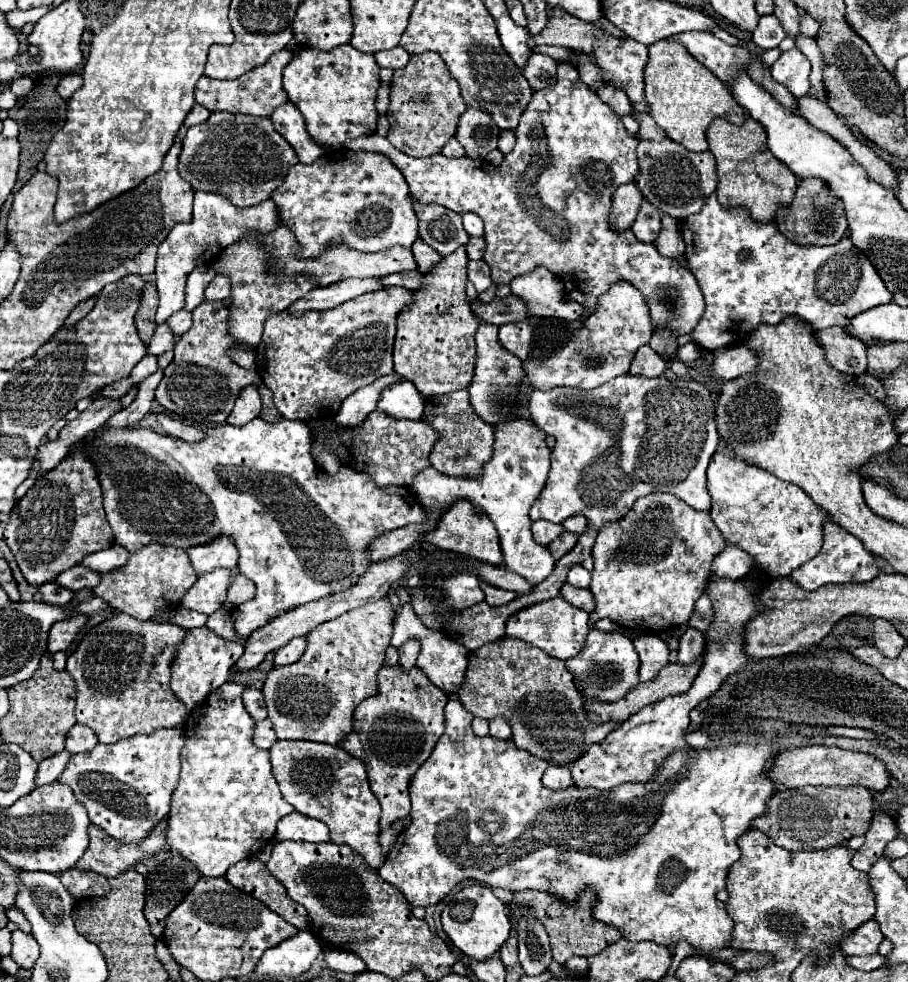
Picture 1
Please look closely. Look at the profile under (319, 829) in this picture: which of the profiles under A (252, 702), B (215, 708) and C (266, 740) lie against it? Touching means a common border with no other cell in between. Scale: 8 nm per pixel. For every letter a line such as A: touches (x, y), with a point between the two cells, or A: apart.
A: apart
B: touches (279, 819)
C: apart

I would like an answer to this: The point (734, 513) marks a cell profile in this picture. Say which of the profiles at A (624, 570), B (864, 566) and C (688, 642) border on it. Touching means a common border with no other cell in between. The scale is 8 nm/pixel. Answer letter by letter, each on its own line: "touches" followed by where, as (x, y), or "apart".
A: touches (717, 527)
B: touches (817, 553)
C: apart

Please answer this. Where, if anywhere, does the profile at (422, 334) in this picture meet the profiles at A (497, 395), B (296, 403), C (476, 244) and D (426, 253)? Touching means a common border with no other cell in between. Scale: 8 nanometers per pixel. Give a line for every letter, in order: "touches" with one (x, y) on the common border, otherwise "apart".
A: touches (476, 354)
B: touches (403, 308)
C: touches (465, 253)
D: touches (433, 267)

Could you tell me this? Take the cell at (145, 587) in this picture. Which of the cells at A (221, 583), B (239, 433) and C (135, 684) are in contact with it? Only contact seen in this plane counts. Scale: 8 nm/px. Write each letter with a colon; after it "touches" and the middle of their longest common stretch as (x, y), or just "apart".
A: touches (188, 590)
B: touches (159, 544)
C: touches (130, 615)

